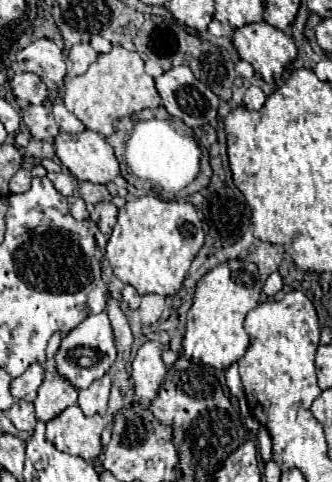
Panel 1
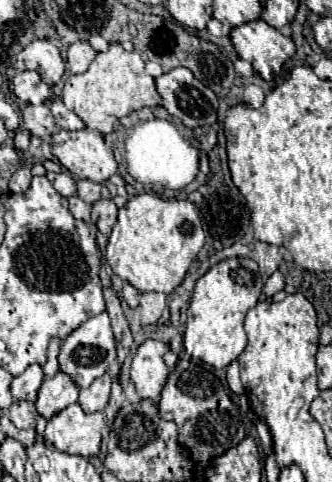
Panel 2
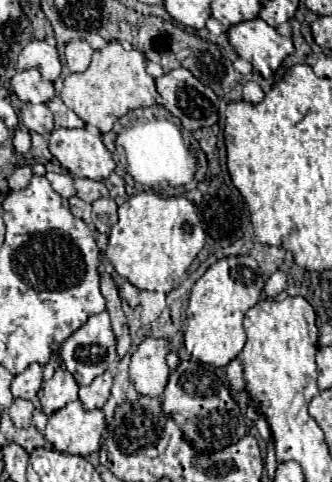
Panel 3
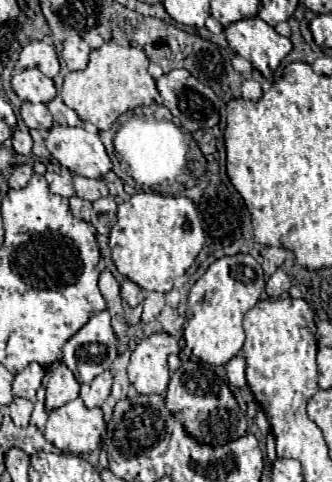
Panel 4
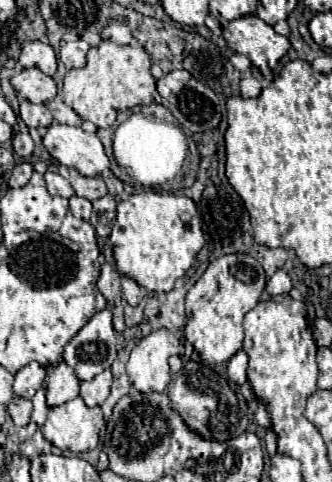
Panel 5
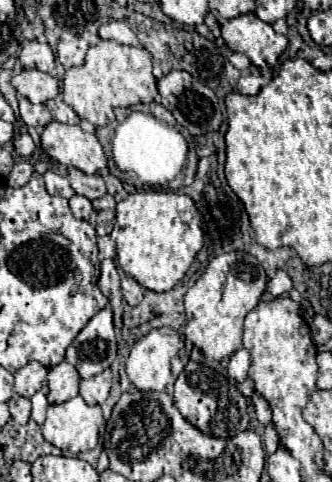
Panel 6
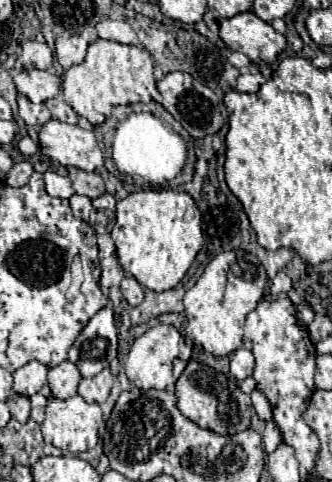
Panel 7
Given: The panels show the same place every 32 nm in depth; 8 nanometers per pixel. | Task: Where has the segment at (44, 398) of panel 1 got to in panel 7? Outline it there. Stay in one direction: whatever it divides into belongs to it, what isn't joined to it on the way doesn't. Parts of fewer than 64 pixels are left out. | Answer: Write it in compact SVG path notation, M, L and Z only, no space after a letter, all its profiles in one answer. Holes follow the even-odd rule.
M64 360L62 364L54 366L48 370L48 386L50 386L50 392L52 392L52 398L58 398L58 400L66 400L68 396L74 396L78 390L78 382L80 382L80 372L78 368Z

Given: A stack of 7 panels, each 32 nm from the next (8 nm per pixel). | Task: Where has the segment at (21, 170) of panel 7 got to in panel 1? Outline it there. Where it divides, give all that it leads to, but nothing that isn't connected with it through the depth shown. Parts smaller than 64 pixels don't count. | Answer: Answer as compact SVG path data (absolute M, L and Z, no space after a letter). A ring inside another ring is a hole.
M20 168L20 170L12 176L12 180L10 180L10 192L12 192L12 194L22 194L22 192L26 192L26 190L30 188L30 180L32 180L30 172L24 170L24 168Z

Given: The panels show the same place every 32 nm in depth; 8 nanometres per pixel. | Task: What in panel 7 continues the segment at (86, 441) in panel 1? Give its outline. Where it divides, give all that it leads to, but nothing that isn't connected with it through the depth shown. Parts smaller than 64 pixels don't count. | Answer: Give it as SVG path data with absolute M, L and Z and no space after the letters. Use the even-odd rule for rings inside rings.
M72 396L68 400L50 400L46 406L46 420L42 424L42 436L48 444L54 444L56 448L78 454L84 450L90 450L98 442L98 428L102 424L102 410L98 404L88 404L82 396Z

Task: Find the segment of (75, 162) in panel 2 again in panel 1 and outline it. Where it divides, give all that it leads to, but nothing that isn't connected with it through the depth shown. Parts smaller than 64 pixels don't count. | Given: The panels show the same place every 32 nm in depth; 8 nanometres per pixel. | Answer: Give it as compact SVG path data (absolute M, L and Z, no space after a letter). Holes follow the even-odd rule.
M84 130L82 134L60 132L54 140L54 148L56 148L56 156L60 158L60 162L70 170L70 174L78 182L88 180L92 184L108 184L116 176L120 176L120 166L118 166L118 160L114 156L114 150L106 142L106 138L98 132L92 132L92 130Z

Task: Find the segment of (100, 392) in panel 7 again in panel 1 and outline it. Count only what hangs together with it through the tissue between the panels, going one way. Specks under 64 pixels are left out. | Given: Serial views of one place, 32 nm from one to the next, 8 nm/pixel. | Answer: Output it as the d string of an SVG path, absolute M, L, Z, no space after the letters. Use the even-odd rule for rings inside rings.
M104 376L104 378L92 382L86 390L80 390L78 406L82 408L82 412L84 412L86 416L94 416L94 414L104 416L104 414L106 414L110 386L112 386L110 376Z

